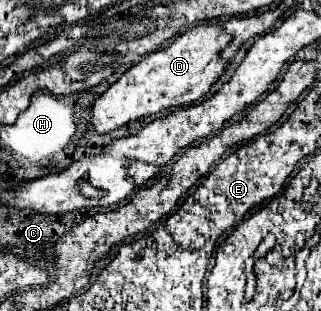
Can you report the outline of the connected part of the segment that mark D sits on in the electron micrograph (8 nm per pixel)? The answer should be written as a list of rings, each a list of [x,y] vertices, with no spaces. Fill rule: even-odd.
[[[197,25],[179,35],[167,49],[143,57],[95,101],[91,109],[95,131],[103,135],[121,125],[127,125],[129,121],[137,121],[165,109],[177,109],[199,101],[225,73],[229,59],[219,57],[219,53],[231,43],[231,39],[233,35],[227,33],[221,25]]]

